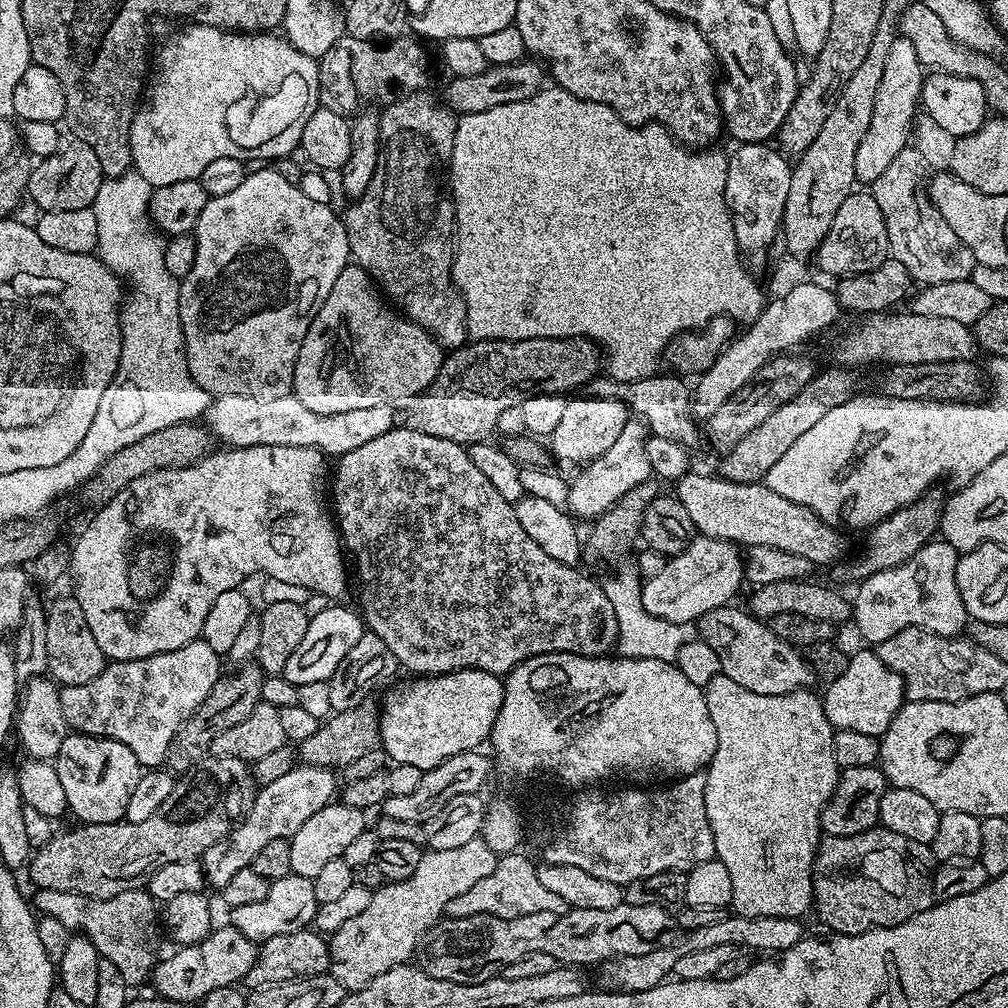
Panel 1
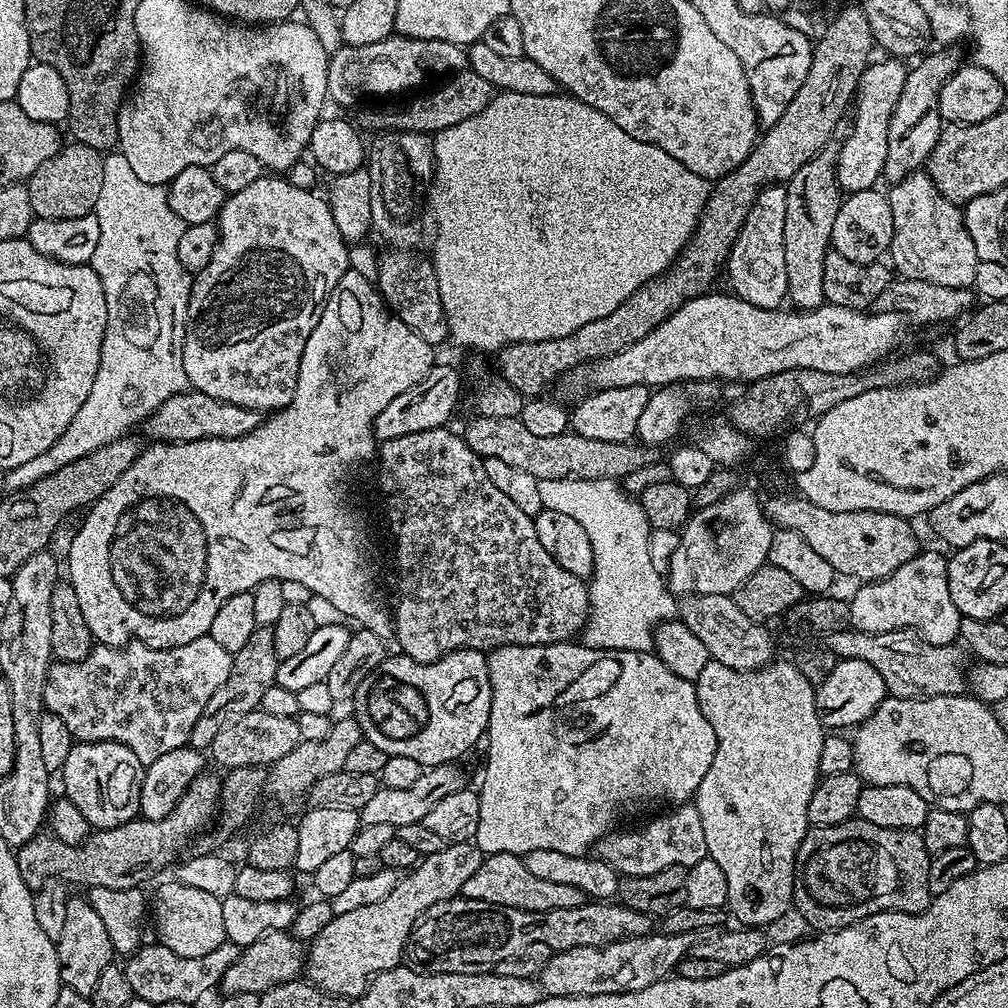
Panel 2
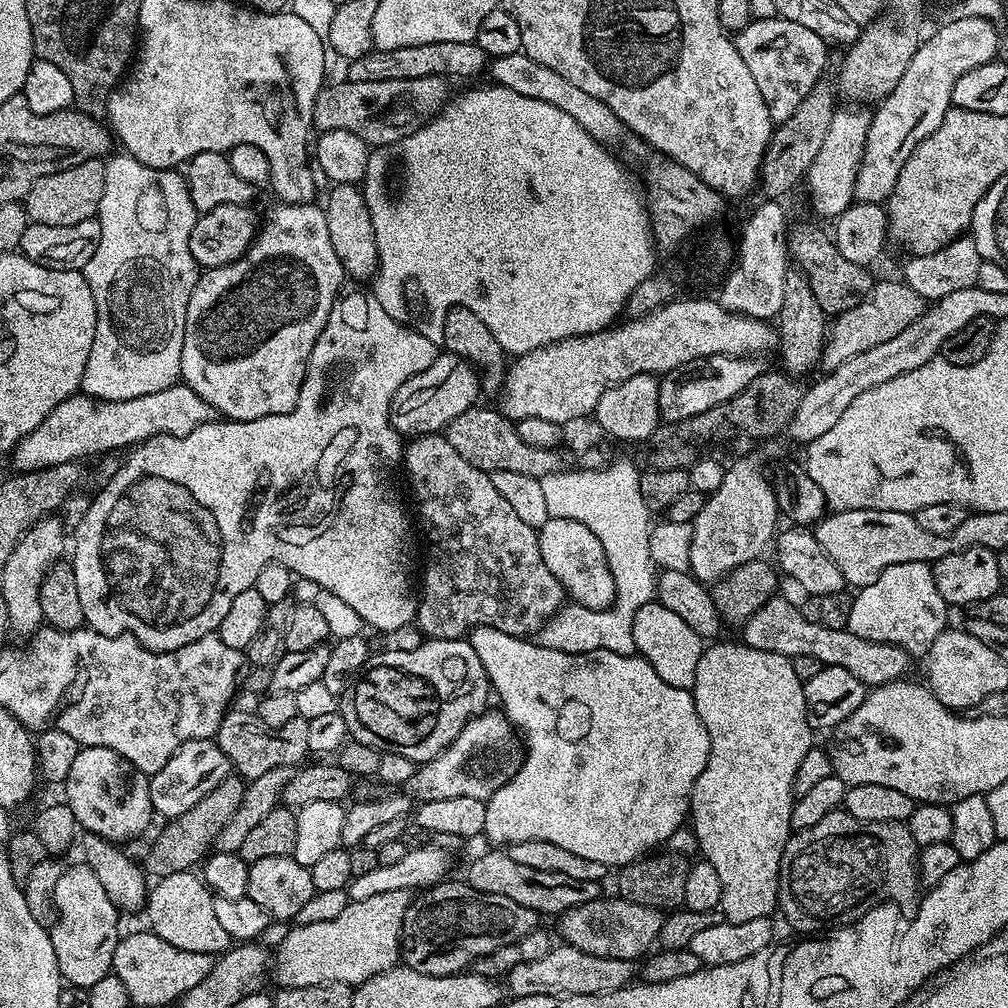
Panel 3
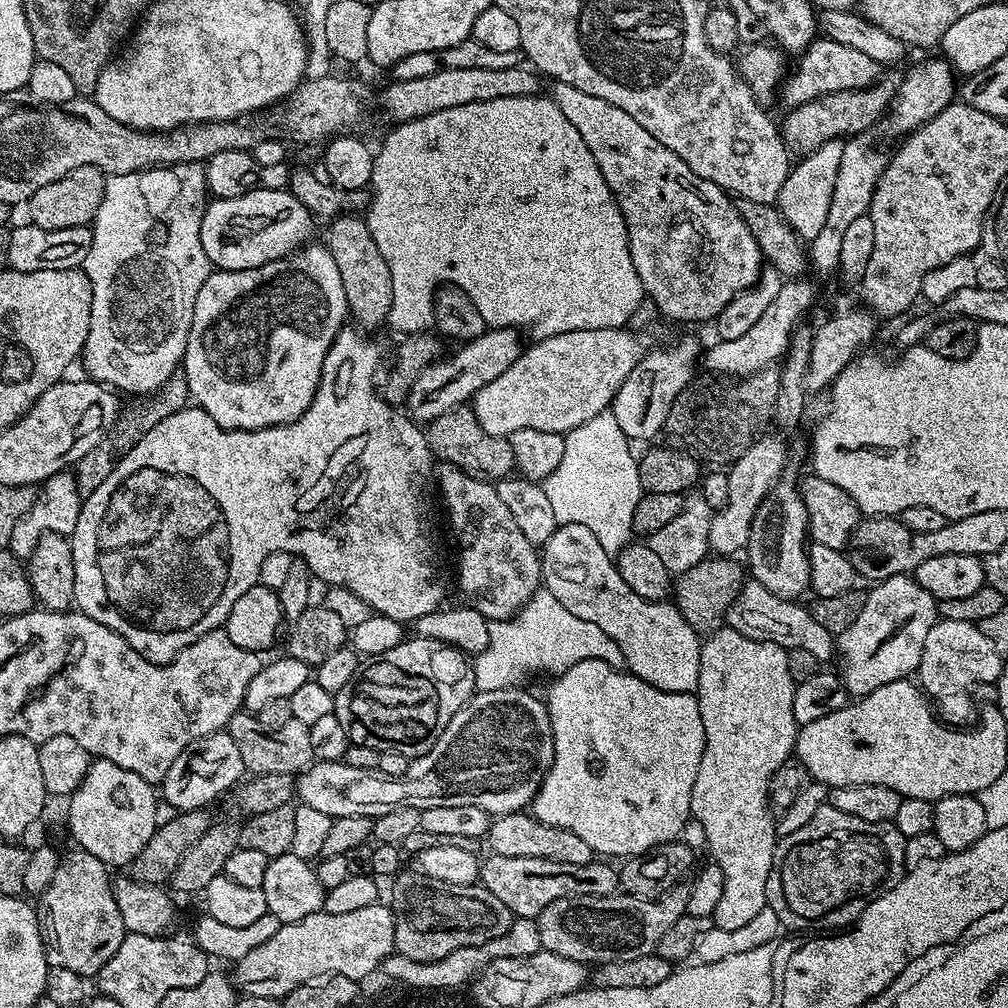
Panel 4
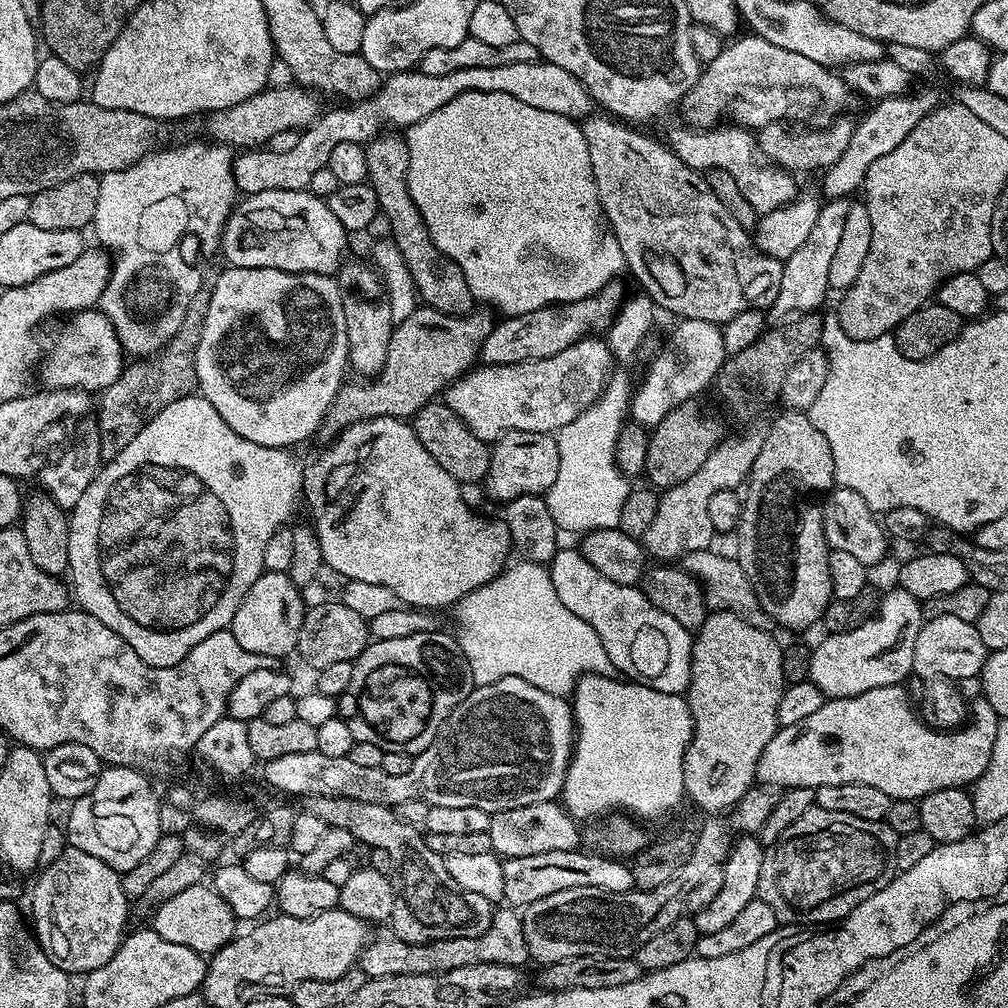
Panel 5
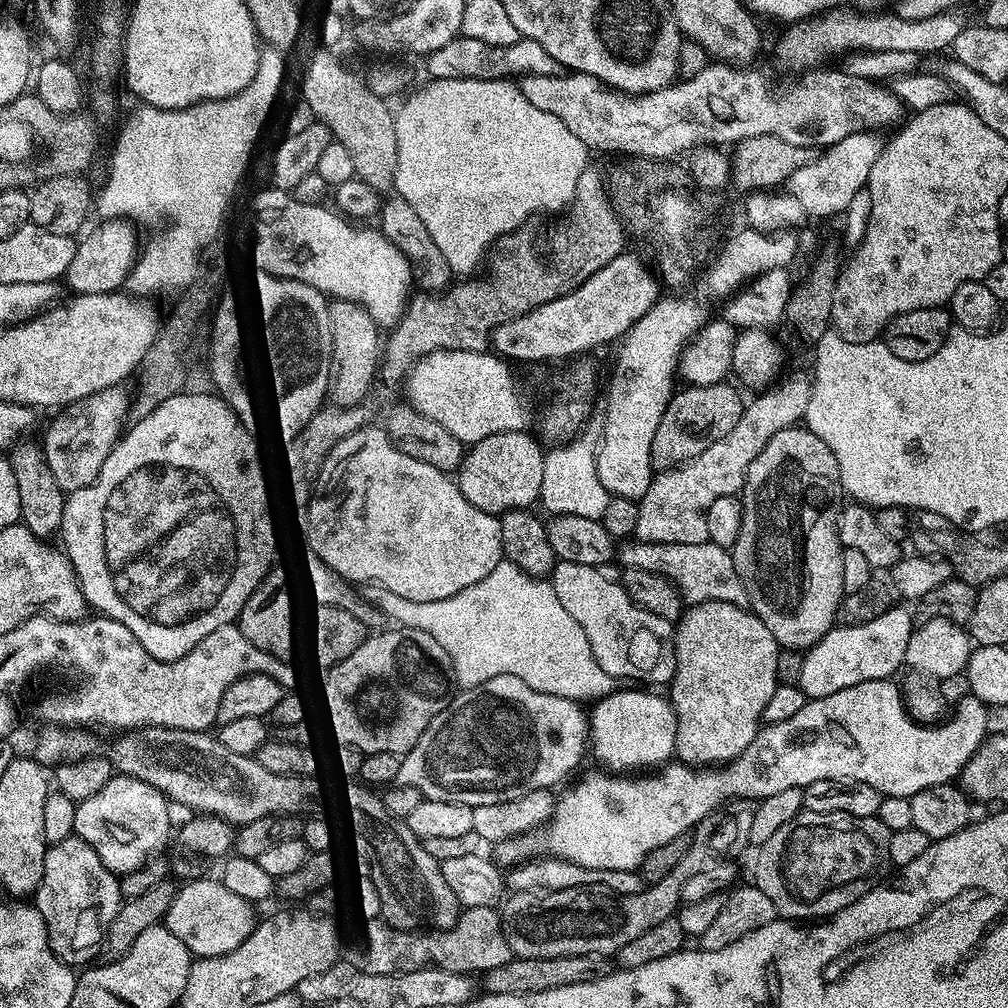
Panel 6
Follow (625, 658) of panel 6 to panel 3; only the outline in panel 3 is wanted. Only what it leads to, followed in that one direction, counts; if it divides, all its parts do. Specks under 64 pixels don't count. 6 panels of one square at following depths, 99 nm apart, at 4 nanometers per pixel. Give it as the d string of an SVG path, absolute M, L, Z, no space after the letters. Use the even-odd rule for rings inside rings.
M549 516L538 533L542 559L550 573L561 583L567 599L590 610L611 608L613 600L616 599L616 587L611 578L602 542L595 536L594 531L574 518ZM658 602L642 606L638 614L634 614L632 633L636 652L654 670L658 670L658 678L662 678L662 682L670 682L670 686L689 690L694 686L694 678L698 674L698 658L704 653L705 645L702 637L690 630L690 626L686 626L686 622L682 622L674 610L666 610L666 606Z

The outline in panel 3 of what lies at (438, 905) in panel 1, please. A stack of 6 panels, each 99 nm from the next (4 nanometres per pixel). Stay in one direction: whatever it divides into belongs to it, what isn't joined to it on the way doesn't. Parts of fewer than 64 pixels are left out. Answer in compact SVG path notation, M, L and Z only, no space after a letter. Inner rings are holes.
M390 890L390 894L374 894L374 898L353 900L346 905L338 918L326 922L312 922L310 925L297 923L289 930L286 940L280 944L274 956L274 976L280 988L318 986L330 982L342 982L359 986L386 970L397 967L400 960L400 935L406 910L414 899L412 892Z

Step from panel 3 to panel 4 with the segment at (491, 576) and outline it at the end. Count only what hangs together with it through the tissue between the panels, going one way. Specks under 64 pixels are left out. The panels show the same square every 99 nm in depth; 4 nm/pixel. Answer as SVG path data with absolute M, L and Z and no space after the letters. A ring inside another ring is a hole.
M441 463L438 468L438 492L444 495L444 504L448 507L448 524L452 527L452 532L456 535L456 540L460 543L460 561L456 564L456 580L461 592L469 599L469 605L478 609L478 611L488 619L495 622L498 620L507 620L509 617L515 615L524 604L532 597L542 584L543 572L540 566L541 553L538 551L537 545L530 543L518 527L518 522L514 522L514 518L510 514L510 510L506 510L506 502L502 502L502 498L498 498L496 493L495 483L487 480L479 480L470 474L466 474L462 470L458 470L453 464Z

